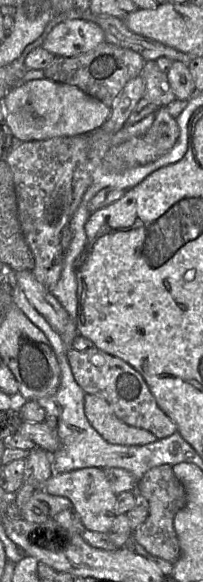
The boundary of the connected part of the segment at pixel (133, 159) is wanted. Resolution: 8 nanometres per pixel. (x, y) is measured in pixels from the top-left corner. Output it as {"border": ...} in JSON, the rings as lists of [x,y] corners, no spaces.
{"border":[[[160,107],[155,112],[151,128],[142,136],[131,138],[109,147],[103,156],[103,164],[113,172],[142,166],[166,154],[179,136],[176,120]]]}

